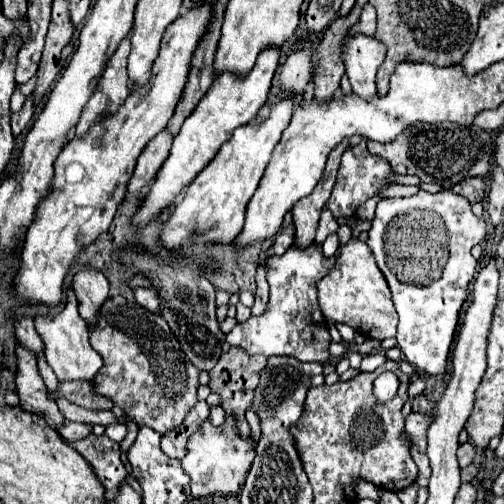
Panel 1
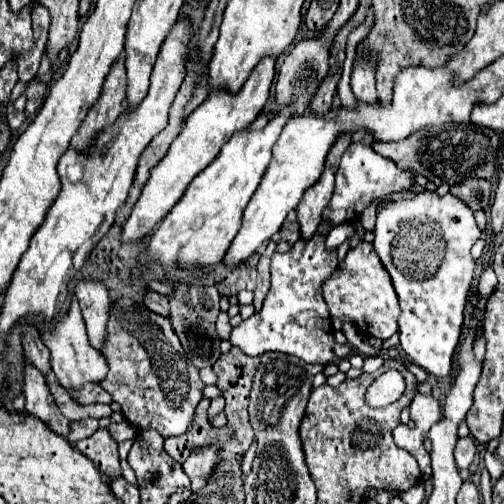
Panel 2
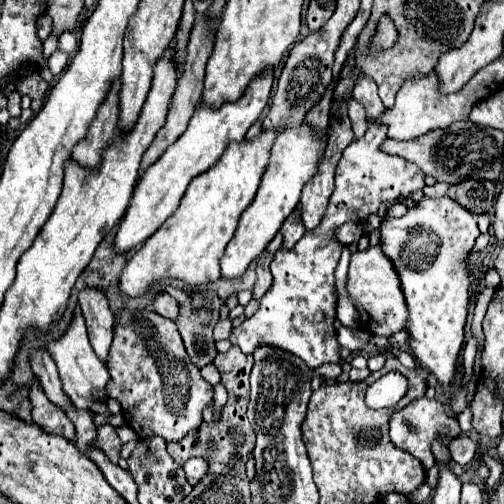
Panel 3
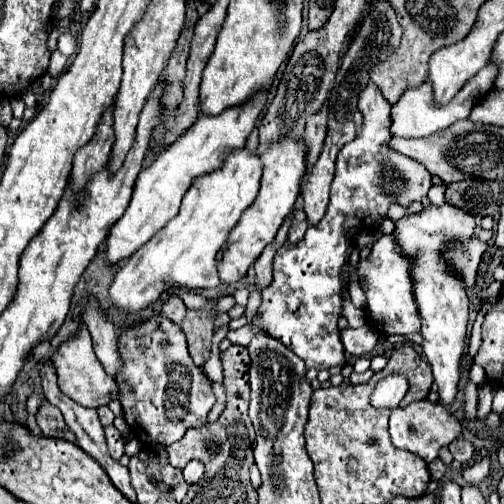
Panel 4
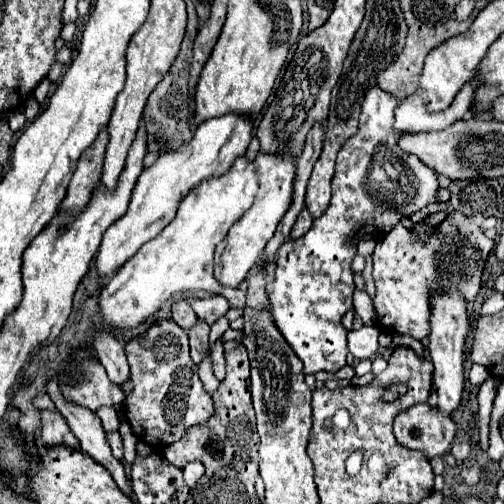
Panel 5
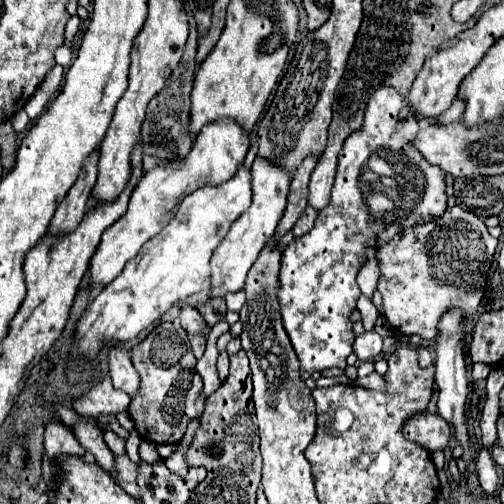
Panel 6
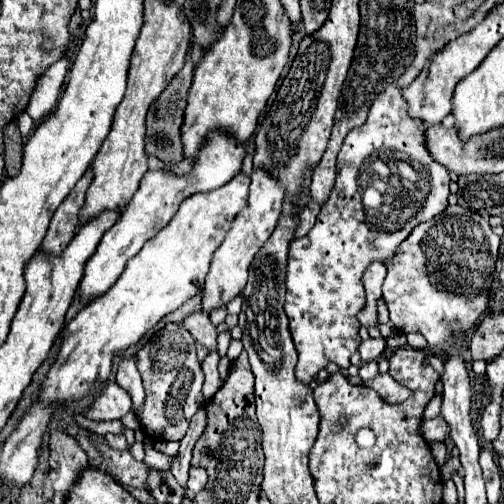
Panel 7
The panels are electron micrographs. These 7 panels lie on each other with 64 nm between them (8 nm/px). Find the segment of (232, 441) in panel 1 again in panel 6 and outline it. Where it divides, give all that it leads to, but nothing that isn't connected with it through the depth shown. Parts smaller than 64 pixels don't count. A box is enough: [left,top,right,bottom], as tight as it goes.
[184,466,206,490]

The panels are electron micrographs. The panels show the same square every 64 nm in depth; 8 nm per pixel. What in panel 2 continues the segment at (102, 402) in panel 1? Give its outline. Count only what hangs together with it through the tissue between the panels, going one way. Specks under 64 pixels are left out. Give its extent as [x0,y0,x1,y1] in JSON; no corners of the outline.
[72,384,112,404]

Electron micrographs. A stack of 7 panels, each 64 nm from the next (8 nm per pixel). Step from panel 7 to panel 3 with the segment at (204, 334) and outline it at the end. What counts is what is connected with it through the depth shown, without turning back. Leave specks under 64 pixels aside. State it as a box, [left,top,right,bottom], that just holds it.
[154,294,180,320]

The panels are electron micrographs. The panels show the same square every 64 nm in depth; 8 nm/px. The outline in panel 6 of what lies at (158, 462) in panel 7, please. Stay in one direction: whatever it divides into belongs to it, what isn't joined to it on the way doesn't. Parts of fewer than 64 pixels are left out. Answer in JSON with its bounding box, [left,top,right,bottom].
[140,440,162,464]

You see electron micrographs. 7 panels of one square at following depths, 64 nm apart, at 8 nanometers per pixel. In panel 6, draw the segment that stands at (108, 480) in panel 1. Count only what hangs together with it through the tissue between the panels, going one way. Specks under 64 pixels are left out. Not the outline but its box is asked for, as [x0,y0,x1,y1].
[104,432,126,454]

